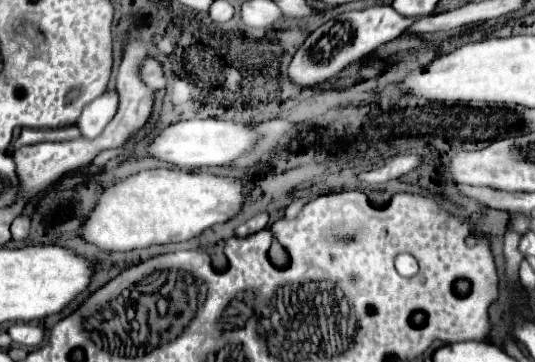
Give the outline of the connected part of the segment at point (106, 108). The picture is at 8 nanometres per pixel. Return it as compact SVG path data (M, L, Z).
M110 89L96 97L90 105L82 111L76 125L82 136L92 137L98 131L102 133L106 124L112 121L112 117L118 111L118 91Z

